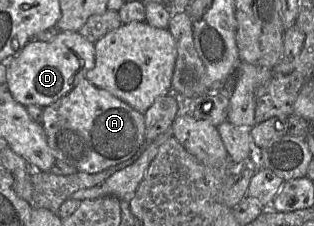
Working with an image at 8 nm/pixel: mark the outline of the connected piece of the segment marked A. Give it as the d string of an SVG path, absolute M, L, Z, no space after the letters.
M86 77L60 99L44 107L42 126L55 159L86 173L99 173L131 158L146 139L144 114L107 90L95 86Z

